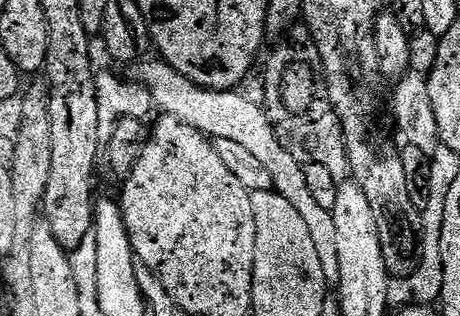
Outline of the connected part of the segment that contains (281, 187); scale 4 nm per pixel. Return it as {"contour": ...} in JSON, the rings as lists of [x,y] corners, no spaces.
{"contour":[[[165,60],[159,62],[144,61],[138,67],[138,81],[147,87],[151,93],[152,103],[160,106],[163,114],[171,114],[202,131],[212,139],[234,140],[248,149],[261,164],[269,168],[271,184],[276,194],[285,196],[301,220],[305,220],[305,228],[309,228],[309,236],[313,239],[313,246],[317,248],[317,256],[321,256],[321,268],[325,272],[328,283],[335,284],[339,280],[339,257],[337,256],[337,224],[333,224],[333,216],[329,210],[321,208],[316,198],[309,193],[309,184],[305,181],[304,165],[293,156],[281,144],[273,124],[269,120],[266,109],[259,106],[247,94],[239,94],[238,89],[210,90],[207,86],[197,84],[181,72],[174,70]]]}

